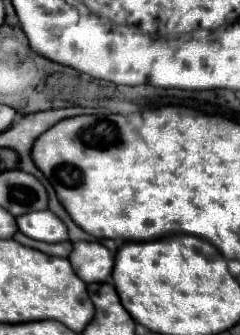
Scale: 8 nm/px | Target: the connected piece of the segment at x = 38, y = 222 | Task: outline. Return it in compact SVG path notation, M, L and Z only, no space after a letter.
M50 210L30 212L24 216L18 216L16 224L18 224L18 230L22 234L26 234L28 238L34 238L34 240L42 240L42 242L64 242L64 240L68 240L66 226Z

